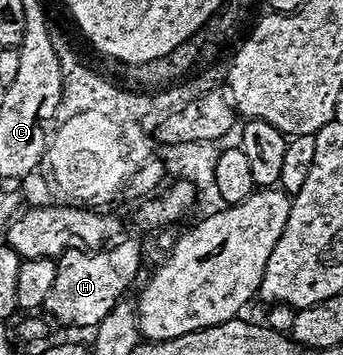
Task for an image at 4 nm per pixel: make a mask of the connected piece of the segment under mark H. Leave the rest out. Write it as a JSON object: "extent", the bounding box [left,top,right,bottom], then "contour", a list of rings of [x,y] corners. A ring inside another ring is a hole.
{"extent":[44,240,142,330],"contour":[[[134,240],[123,244],[111,243],[97,250],[83,247],[70,248],[57,257],[54,265],[52,286],[48,289],[48,298],[44,312],[51,321],[59,320],[70,328],[93,330],[110,311],[123,299],[126,287],[138,276],[138,267],[142,264],[142,248]]]}

